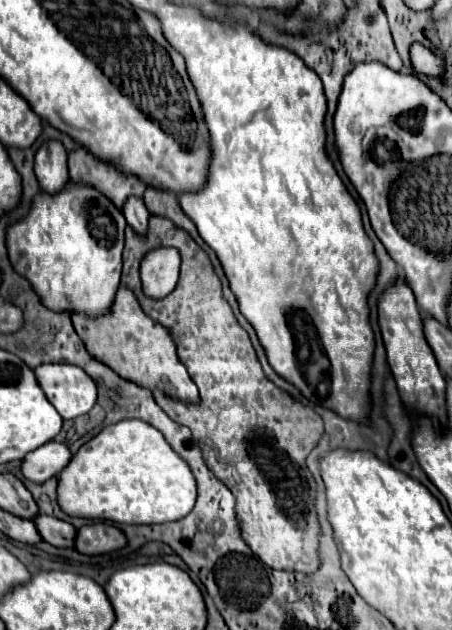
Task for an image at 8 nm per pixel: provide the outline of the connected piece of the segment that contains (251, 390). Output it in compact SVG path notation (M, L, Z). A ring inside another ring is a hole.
M151 215L149 227L145 235L135 233L135 229L125 229L125 249L123 249L123 285L127 285L139 299L141 309L167 327L173 333L177 343L177 355L181 363L187 367L189 377L199 389L197 403L185 403L173 397L155 391L153 397L161 405L161 409L179 425L187 425L193 433L193 439L199 443L207 467L231 489L237 499L235 511L237 519L243 523L243 539L251 547L251 551L269 567L273 569L287 569L287 571L303 571L313 573L319 567L317 557L317 537L319 537L319 523L315 513L315 481L305 467L305 457L317 445L323 435L323 419L317 411L301 401L293 399L287 391L281 391L275 383L271 383L257 359L257 353L249 341L247 331L237 323L231 305L223 299L223 287L213 271L213 265L207 253L189 237L187 231L173 225L171 219ZM155 247L175 247L181 253L181 277L177 287L163 299L151 299L141 291L139 279L139 263L143 255Z

